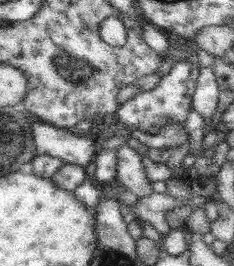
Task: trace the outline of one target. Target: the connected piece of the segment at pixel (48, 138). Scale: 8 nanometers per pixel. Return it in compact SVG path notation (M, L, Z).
M38 121L34 124L33 134L39 154L53 156L64 163L86 168L95 160L95 142L90 136L79 137L68 129Z

